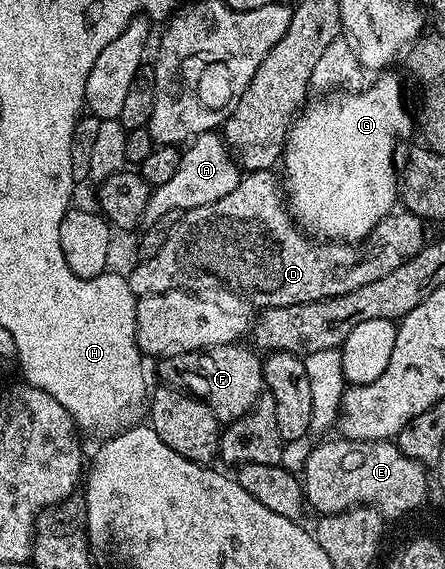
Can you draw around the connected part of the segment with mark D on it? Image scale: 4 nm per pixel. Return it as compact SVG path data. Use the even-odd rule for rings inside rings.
M274 170L248 171L227 196L212 204L182 212L165 245L161 245L153 257L136 262L131 276L125 279L127 288L136 297L160 295L166 291L195 293L200 290L202 283L210 281L211 275L216 275L225 286L240 291L258 309L284 307L353 293L361 289L361 285L381 281L381 277L389 277L393 269L412 259L425 246L424 220L406 209L400 210L400 215L388 215L367 234L366 239L358 243L316 241L304 234L292 219L288 204L281 194L280 180L279 183L275 180L275 174Z

